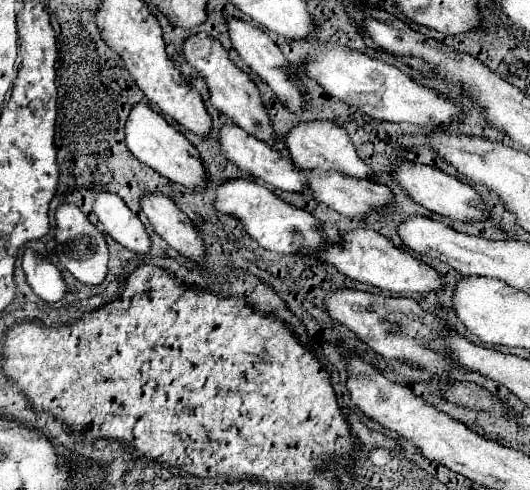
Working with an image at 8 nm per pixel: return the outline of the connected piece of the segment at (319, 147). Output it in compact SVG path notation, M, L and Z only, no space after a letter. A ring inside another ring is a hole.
M314 120L314 122L300 122L294 126L284 138L286 148L290 148L292 160L302 168L314 170L342 170L344 174L354 174L358 178L370 178L372 170L358 158L352 140L344 126L338 126L332 120Z

